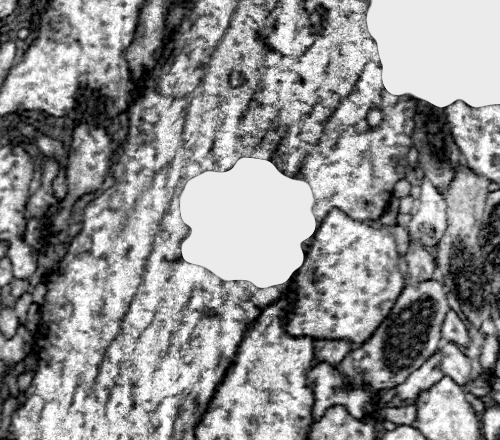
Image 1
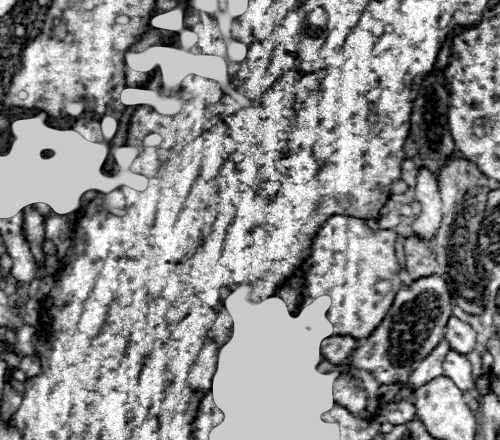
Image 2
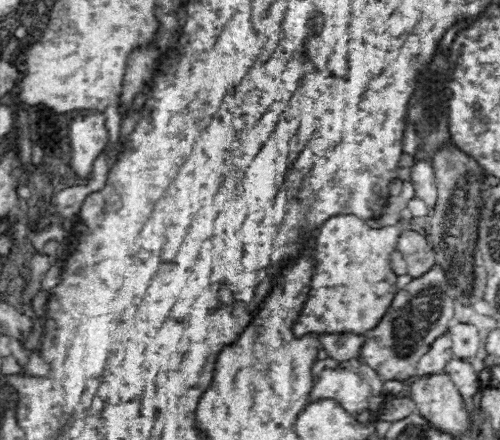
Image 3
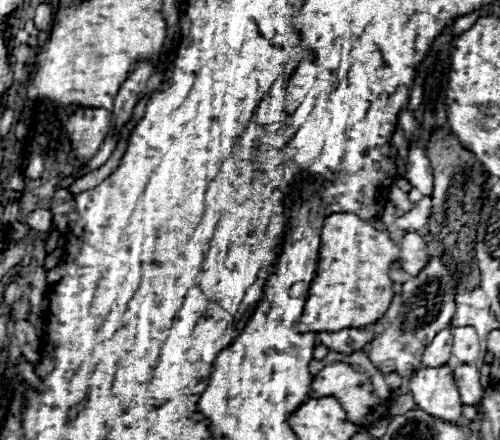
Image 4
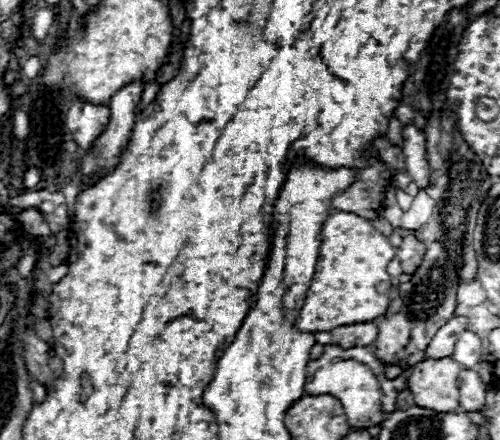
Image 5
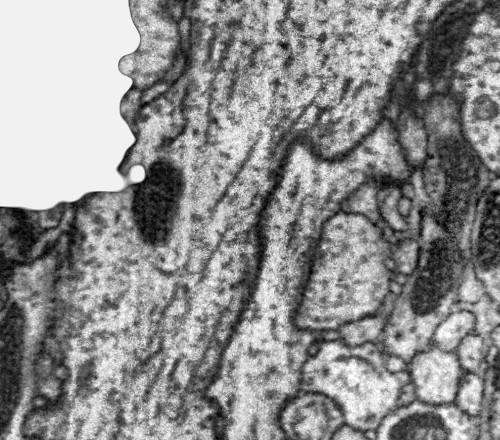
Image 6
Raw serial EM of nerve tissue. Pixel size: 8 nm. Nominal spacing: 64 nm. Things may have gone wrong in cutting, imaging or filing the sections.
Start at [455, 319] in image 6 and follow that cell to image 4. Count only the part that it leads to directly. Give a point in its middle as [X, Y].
[438, 354]

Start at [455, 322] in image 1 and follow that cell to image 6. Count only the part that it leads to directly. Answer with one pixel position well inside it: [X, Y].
[470, 351]

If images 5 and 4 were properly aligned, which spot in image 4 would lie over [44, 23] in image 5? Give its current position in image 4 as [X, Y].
[44, 23]

